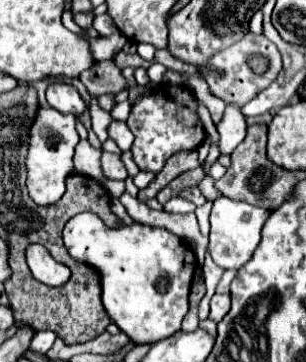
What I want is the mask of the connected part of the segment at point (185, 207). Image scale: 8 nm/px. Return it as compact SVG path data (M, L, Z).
M171 198L165 206L163 206L165 212L181 212L181 214L189 214L189 212L195 212L195 204L189 202L189 200L183 200L183 198Z

